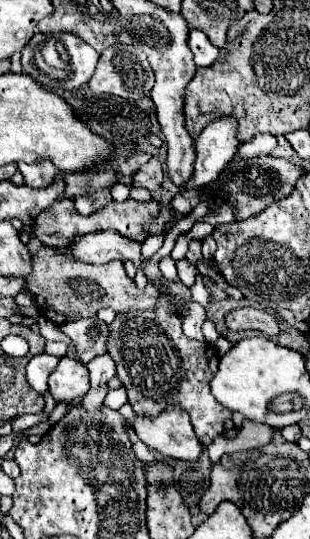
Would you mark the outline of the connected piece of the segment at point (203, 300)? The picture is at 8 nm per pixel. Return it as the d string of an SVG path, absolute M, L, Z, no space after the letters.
M197 275L195 284L190 288L190 291L191 296L195 301L198 301L204 307L209 305L210 296L204 286L202 275Z

